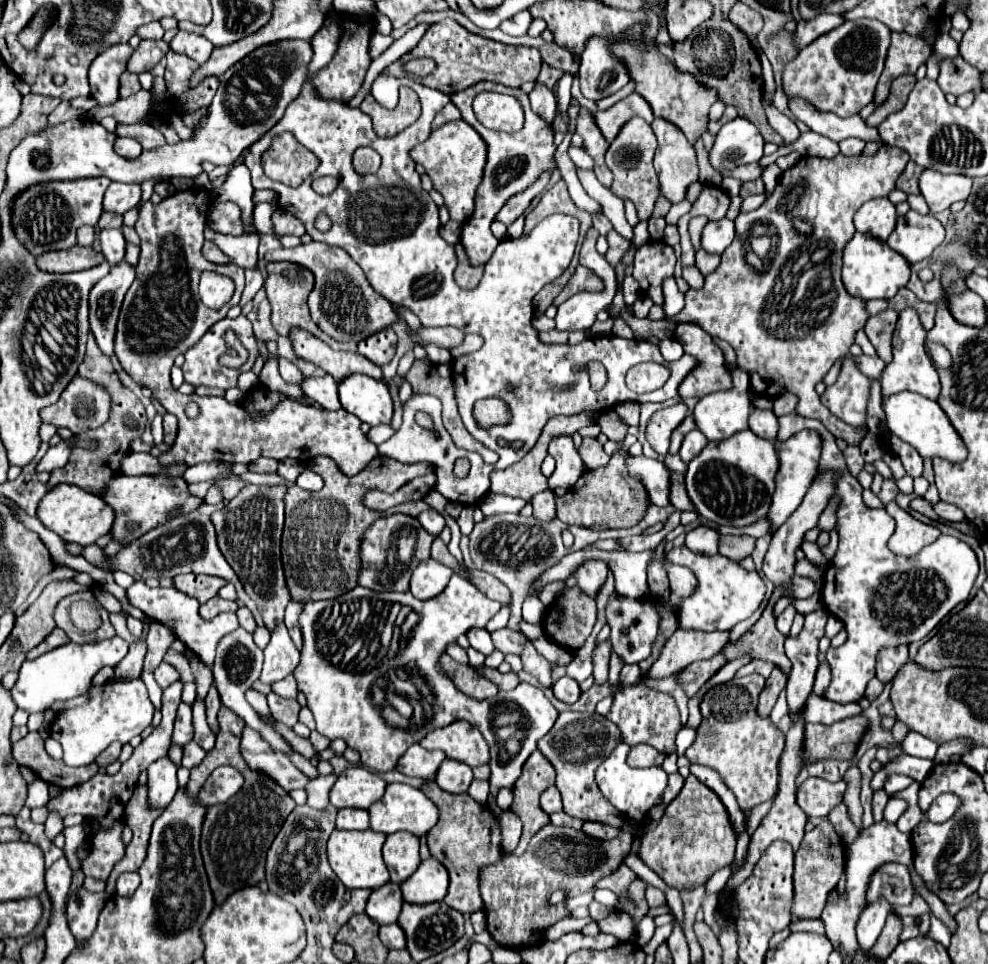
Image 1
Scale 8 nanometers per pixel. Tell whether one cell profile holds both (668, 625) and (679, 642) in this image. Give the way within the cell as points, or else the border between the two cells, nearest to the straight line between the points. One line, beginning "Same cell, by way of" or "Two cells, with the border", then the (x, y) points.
Two cells, with the border (646, 677), (647, 672), (651, 669), (651, 666), (653, 666), (653, 664), (659, 659), (664, 643), (667, 642), (667, 640), (679, 629)

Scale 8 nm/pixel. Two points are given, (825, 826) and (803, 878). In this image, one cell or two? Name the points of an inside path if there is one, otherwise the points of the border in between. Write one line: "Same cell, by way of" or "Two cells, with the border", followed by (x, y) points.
Same cell, by way of (825, 857)

